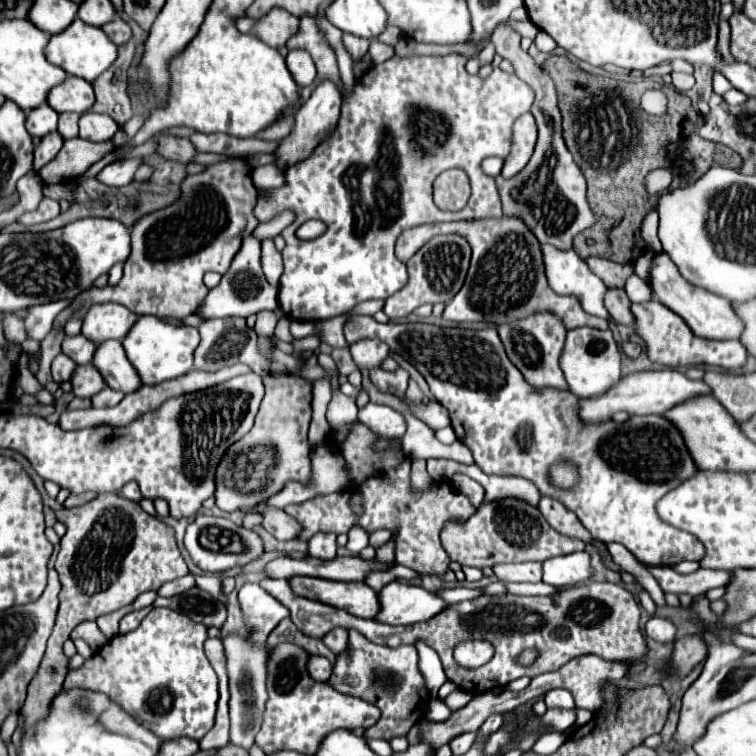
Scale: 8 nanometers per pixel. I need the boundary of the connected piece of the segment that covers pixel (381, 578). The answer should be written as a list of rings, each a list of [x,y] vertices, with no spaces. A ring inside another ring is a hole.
[[[386,569],[386,571],[370,571],[368,575],[366,575],[366,583],[372,587],[372,589],[382,589],[386,583],[390,583],[394,579],[394,575],[392,575],[392,569]]]

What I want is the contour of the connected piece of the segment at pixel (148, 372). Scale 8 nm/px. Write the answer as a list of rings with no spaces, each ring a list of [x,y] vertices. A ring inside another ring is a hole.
[[[142,315],[122,341],[128,361],[134,365],[144,385],[158,385],[162,381],[176,379],[192,371],[194,349],[198,347],[198,343],[200,343],[200,333],[196,327],[174,325],[154,315]]]

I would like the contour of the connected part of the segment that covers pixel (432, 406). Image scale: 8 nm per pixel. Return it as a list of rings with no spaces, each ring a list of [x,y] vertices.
[[[404,399],[410,407],[412,407],[412,411],[414,411],[414,415],[418,417],[418,419],[422,419],[424,423],[428,423],[434,431],[438,431],[438,429],[444,429],[446,425],[450,425],[450,417],[448,417],[448,409],[444,409],[442,405],[438,405],[438,403],[428,403],[426,407],[414,407],[408,399]]]

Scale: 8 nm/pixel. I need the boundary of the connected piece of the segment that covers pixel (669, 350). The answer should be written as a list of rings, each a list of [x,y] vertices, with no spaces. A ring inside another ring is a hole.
[[[650,299],[648,303],[632,305],[632,313],[636,317],[636,333],[646,341],[648,357],[654,363],[660,363],[660,365],[666,365],[666,367],[716,365],[716,367],[722,367],[722,369],[740,369],[748,359],[748,351],[746,351],[746,347],[742,345],[740,339],[710,341],[710,339],[696,337],[688,329],[688,325],[682,321],[682,317],[674,315],[658,299]]]

